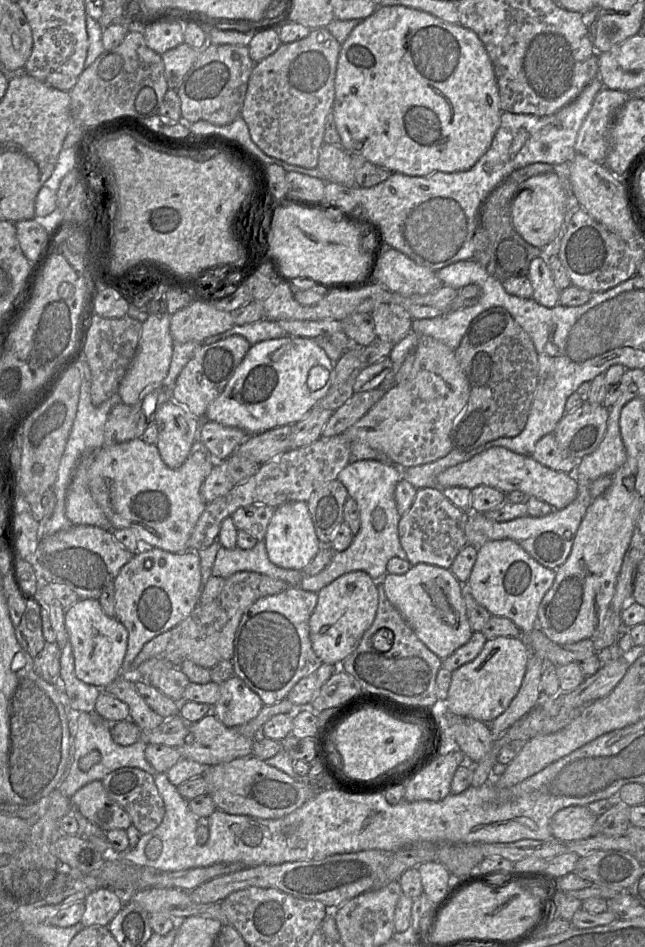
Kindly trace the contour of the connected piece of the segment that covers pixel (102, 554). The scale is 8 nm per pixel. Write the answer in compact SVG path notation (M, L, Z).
M72 525L67 530L60 530L41 539L32 561L36 580L43 583L64 584L73 590L79 599L98 600L101 593L113 584L120 569L132 558L133 554L118 543L112 531L92 525Z

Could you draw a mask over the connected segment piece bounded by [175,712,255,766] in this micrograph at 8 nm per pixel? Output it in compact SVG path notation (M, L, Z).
M210 712L189 725L185 742L178 748L182 757L214 766L236 758L252 755L255 738L240 734L236 728L224 725Z

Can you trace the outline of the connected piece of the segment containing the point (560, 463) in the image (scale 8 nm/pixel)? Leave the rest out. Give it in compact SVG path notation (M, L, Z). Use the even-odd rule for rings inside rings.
M553 433L546 434L535 444L531 457L540 464L559 472L570 473L578 460L563 452Z

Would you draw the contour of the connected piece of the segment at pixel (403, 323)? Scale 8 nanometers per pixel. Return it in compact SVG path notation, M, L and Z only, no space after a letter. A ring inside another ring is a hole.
M382 304L371 314L377 337L392 344L397 344L412 331L413 318L399 304Z

